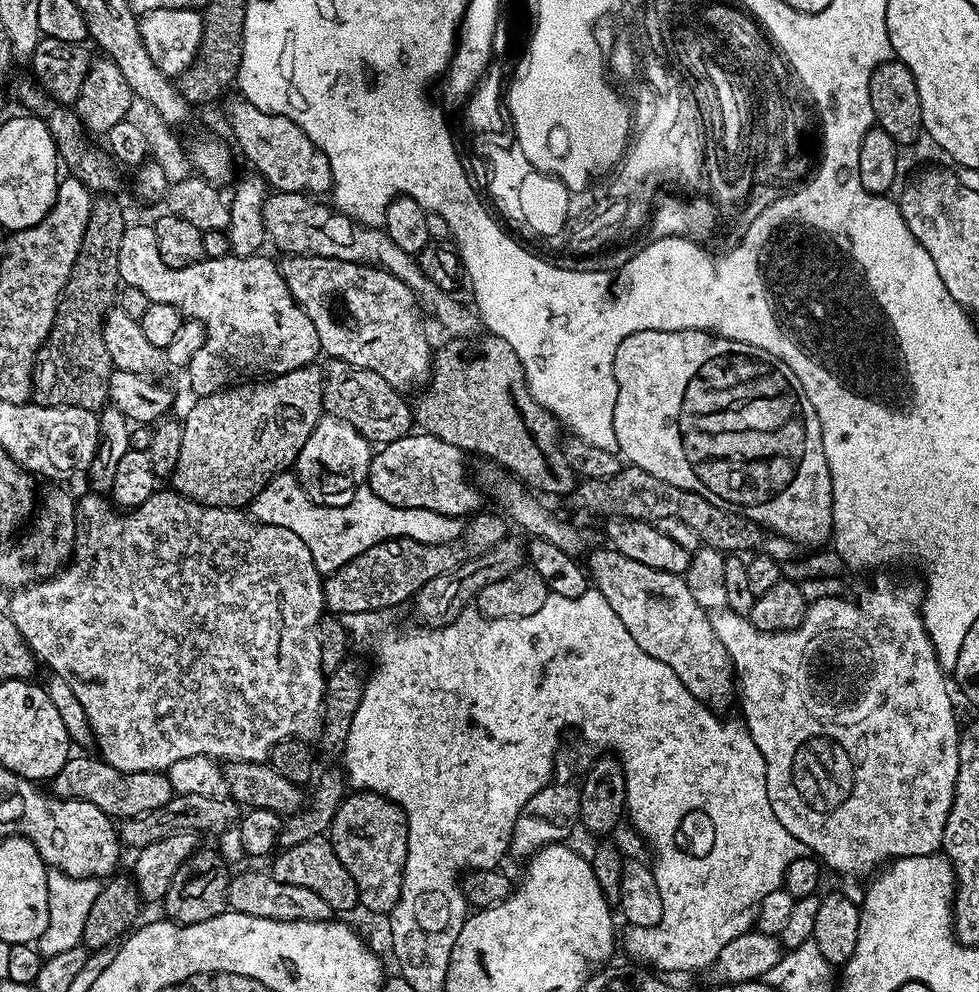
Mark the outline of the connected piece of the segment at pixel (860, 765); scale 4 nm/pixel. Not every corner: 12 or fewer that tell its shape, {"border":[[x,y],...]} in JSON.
{"border":[[880,580],[727,610],[778,822],[867,877],[941,851],[962,728]]}

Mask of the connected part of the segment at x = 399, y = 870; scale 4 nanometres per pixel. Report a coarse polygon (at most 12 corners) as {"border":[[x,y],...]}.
{"border":[[353,791],[330,839],[359,907],[400,900],[408,819],[390,798]]}

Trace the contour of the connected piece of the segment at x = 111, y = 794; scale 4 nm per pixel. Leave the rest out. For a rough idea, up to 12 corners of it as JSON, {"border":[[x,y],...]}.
{"border":[[69,755],[52,795],[113,818],[166,806],[167,771],[120,772]]}

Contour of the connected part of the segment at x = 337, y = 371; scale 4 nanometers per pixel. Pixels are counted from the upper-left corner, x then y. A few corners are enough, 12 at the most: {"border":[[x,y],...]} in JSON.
{"border":[[329,359],[324,412],[368,443],[414,428],[412,404],[382,374]]}

